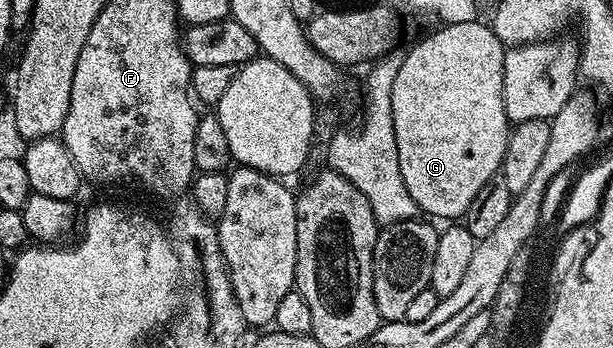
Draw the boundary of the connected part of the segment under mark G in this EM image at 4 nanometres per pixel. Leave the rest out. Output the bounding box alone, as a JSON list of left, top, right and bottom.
[392,19,510,219]

